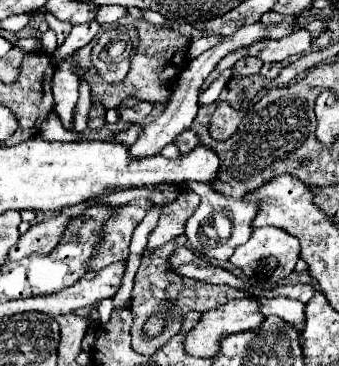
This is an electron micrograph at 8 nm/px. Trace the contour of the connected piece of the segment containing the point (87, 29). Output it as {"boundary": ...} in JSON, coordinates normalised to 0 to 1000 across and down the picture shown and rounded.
{"boundary":[[[286,55],[251,60],[251,66],[221,66],[221,71],[209,77],[204,98],[192,104],[192,115],[162,131],[156,158],[162,158],[162,164],[174,164],[174,158],[180,158],[180,164],[209,158],[215,142],[233,137],[233,131],[245,131],[245,126],[257,126],[257,120],[292,93],[292,82],[298,82],[298,66],[292,66]]]}

